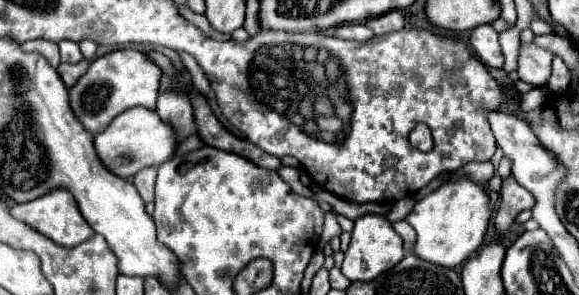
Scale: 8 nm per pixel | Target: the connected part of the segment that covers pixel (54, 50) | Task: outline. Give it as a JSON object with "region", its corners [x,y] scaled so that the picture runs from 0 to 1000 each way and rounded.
{"region":[[[54,136],[54,142],[43,142],[36,156],[36,169],[43,176],[64,176],[71,190],[81,197],[81,210],[98,231],[102,224],[102,163],[95,142],[85,142],[85,136]]]}

